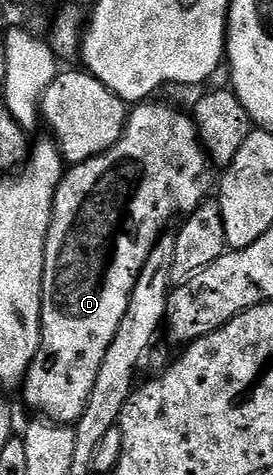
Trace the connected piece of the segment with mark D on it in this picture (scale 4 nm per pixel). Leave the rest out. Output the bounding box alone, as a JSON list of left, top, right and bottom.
[22,100,210,424]

